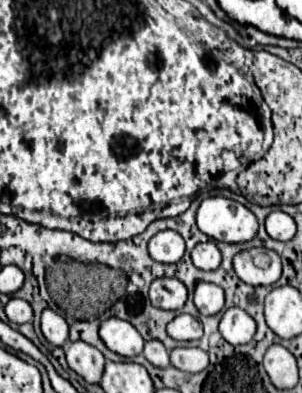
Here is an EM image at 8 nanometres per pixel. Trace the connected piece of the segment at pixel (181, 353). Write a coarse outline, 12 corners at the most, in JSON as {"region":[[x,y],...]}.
{"region":[[174,348],[170,362],[182,372],[202,372],[208,354],[200,348]]}

